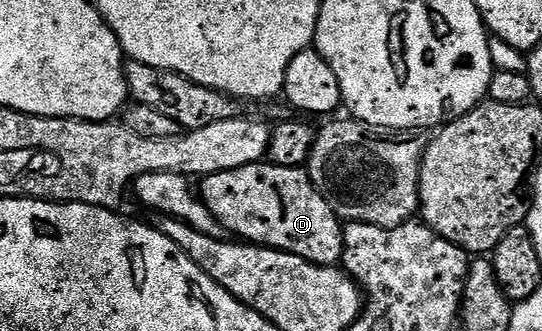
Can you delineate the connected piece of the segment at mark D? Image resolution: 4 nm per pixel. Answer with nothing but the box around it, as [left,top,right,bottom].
[199,160,345,267]

